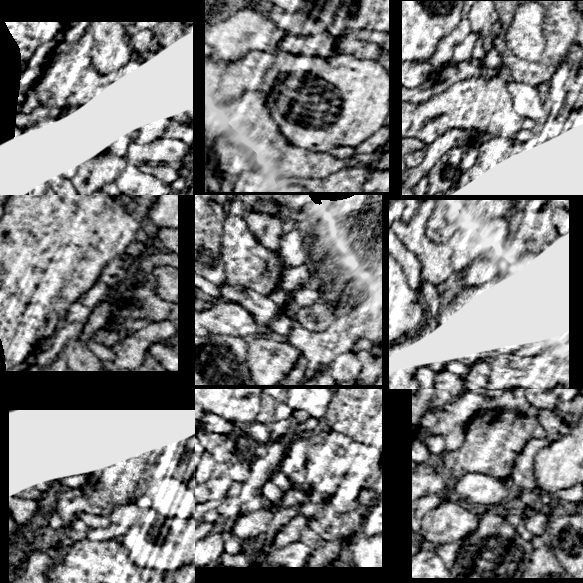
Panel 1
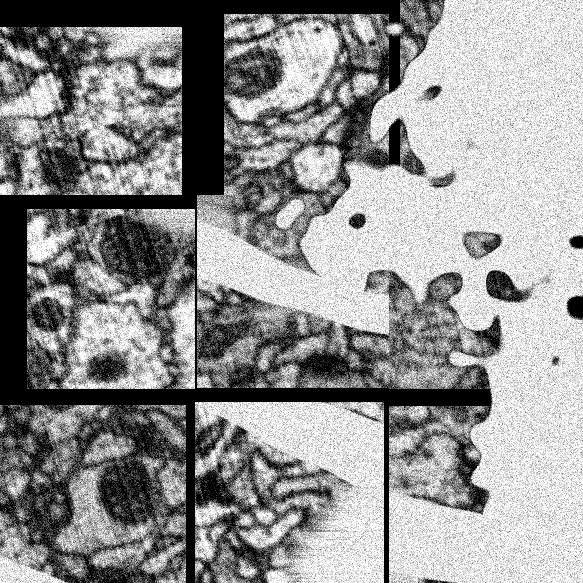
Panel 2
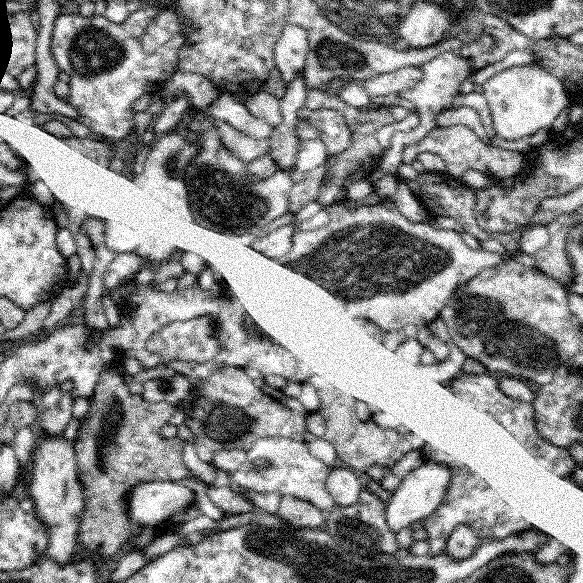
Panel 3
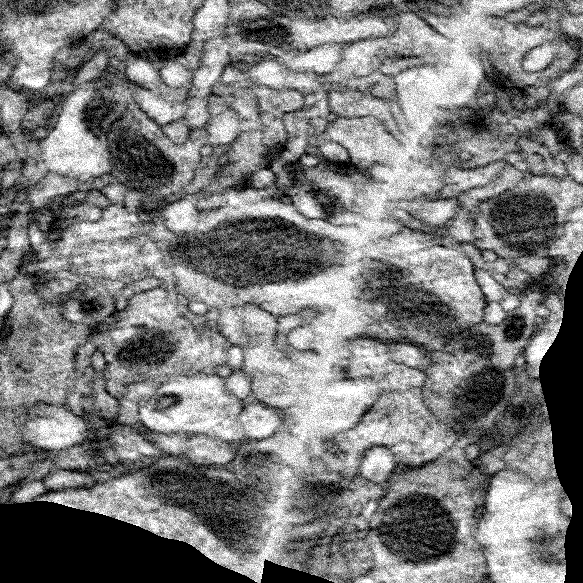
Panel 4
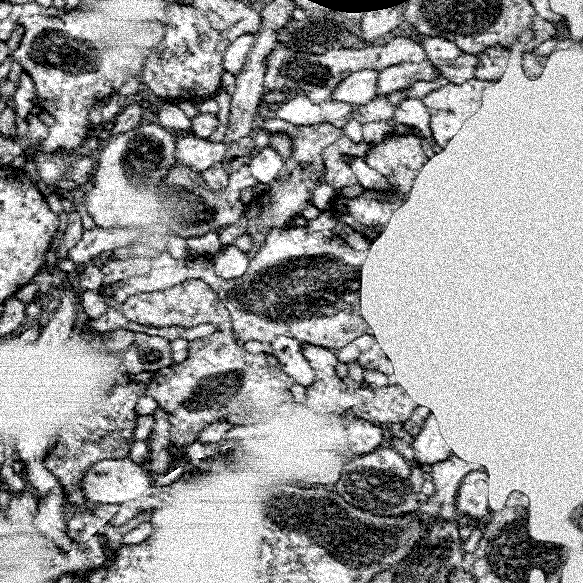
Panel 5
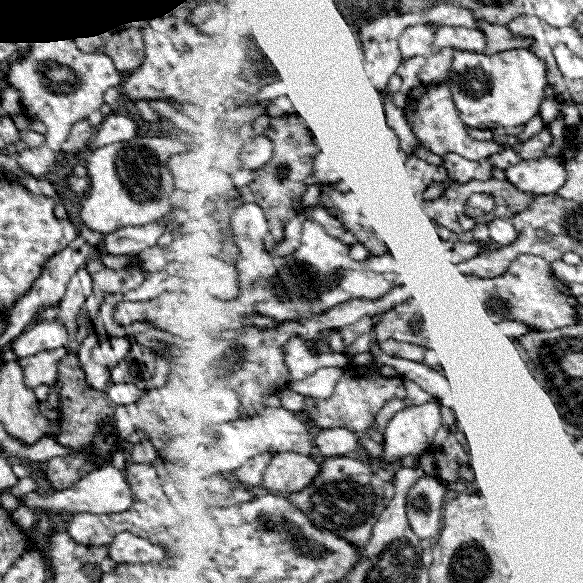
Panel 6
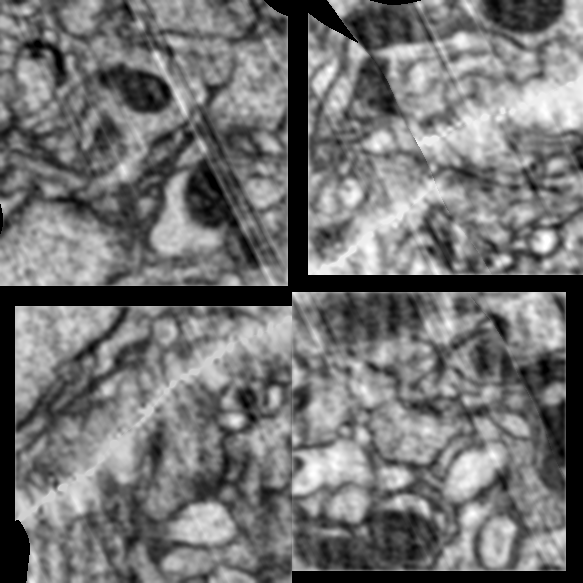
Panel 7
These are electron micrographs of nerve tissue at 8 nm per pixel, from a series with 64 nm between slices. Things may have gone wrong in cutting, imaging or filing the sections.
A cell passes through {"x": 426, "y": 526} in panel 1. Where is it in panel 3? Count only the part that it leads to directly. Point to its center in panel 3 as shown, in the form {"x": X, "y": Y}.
{"x": 296, "y": 511}

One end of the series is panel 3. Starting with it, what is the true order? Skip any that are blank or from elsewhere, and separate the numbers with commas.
3, 4, 5, 7, 6, 2, 1

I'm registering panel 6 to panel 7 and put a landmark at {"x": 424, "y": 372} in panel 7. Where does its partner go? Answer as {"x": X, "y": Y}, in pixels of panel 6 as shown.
{"x": 356, "y": 338}

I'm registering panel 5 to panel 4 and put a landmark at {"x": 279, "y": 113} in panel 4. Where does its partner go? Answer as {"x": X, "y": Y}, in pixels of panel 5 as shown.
{"x": 316, "y": 148}

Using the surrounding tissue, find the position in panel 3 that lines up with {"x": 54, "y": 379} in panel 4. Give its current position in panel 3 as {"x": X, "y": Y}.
{"x": 142, "y": 455}

